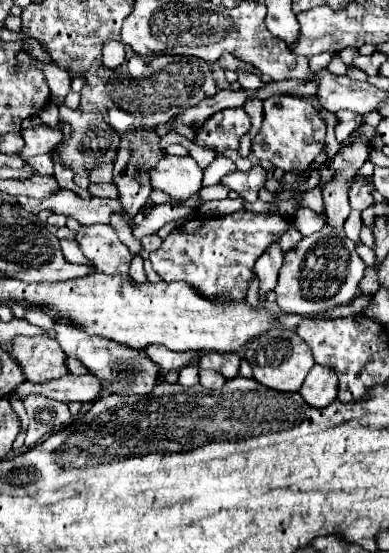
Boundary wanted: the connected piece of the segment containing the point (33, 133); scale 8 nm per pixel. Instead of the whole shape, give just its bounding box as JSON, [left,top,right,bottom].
[22,126,62,156]

